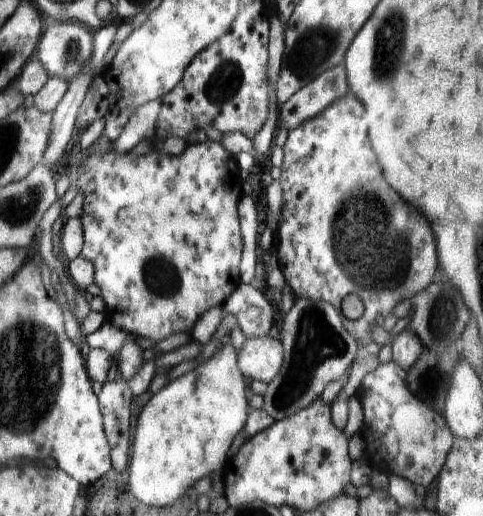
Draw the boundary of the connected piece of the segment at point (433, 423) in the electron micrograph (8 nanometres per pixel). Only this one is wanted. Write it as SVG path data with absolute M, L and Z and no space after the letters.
M396 363L380 364L374 371L368 373L358 387L355 398L360 402L364 423L360 434L365 441L365 459L372 467L386 473L396 475L412 482L420 489L426 489L440 473L453 444L453 433L448 427L442 413L436 412L430 405L415 397L408 388L407 372L400 369Z

